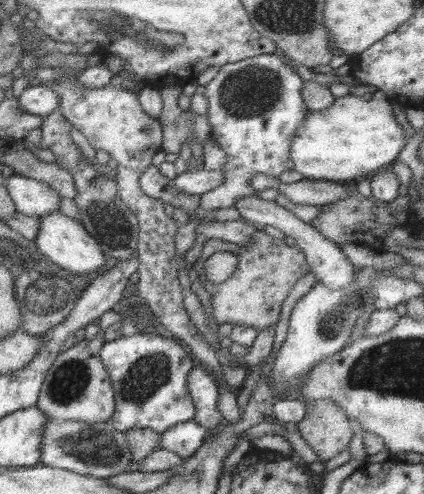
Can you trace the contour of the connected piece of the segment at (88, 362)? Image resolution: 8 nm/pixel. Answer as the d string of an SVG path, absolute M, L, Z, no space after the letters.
M99 330L94 340L68 343L59 351L40 388L35 405L38 410L50 419L63 421L95 423L109 420L114 410L114 390L99 357L103 342L103 332Z

